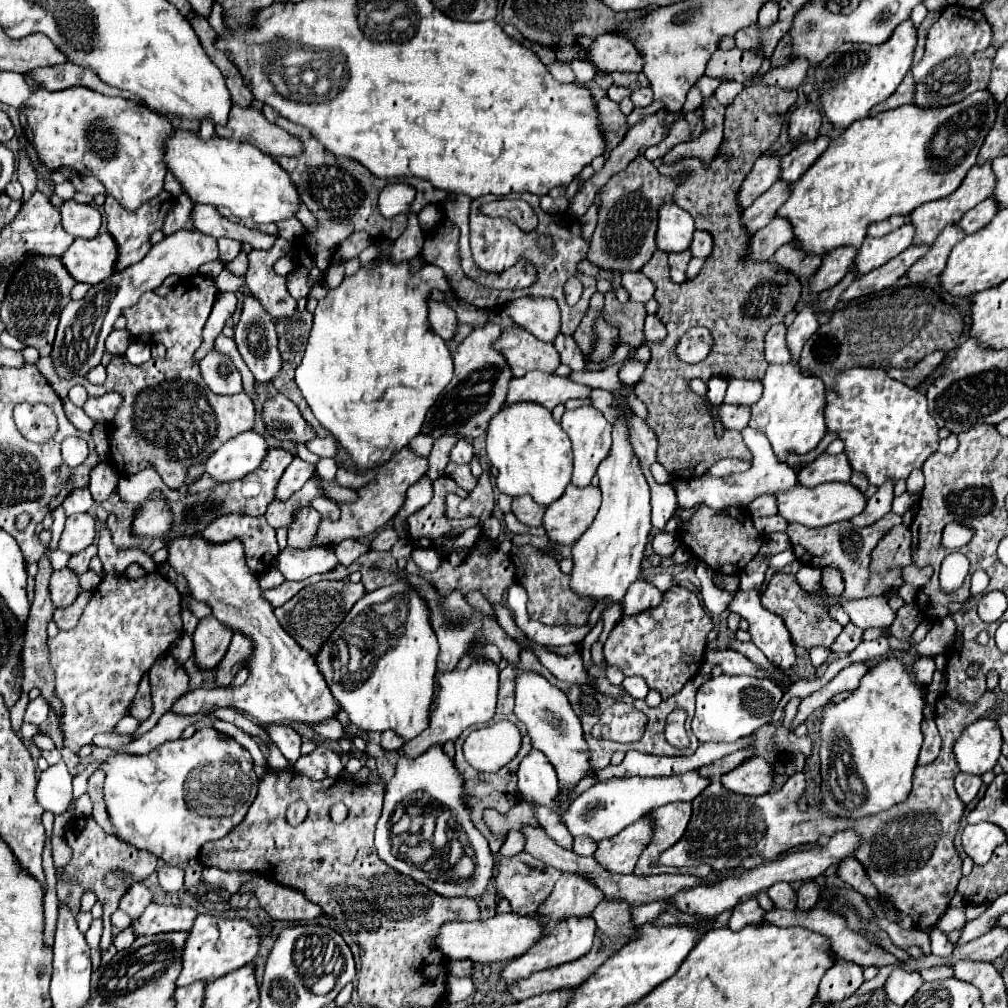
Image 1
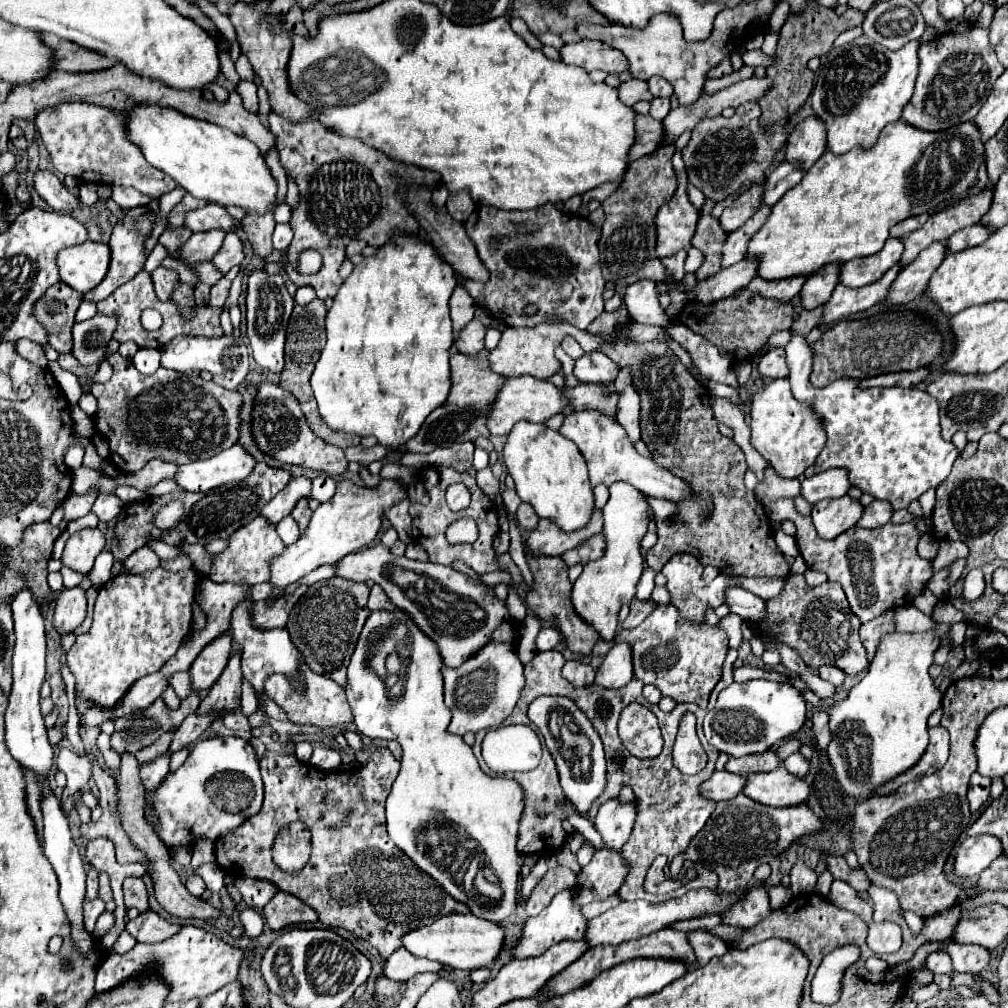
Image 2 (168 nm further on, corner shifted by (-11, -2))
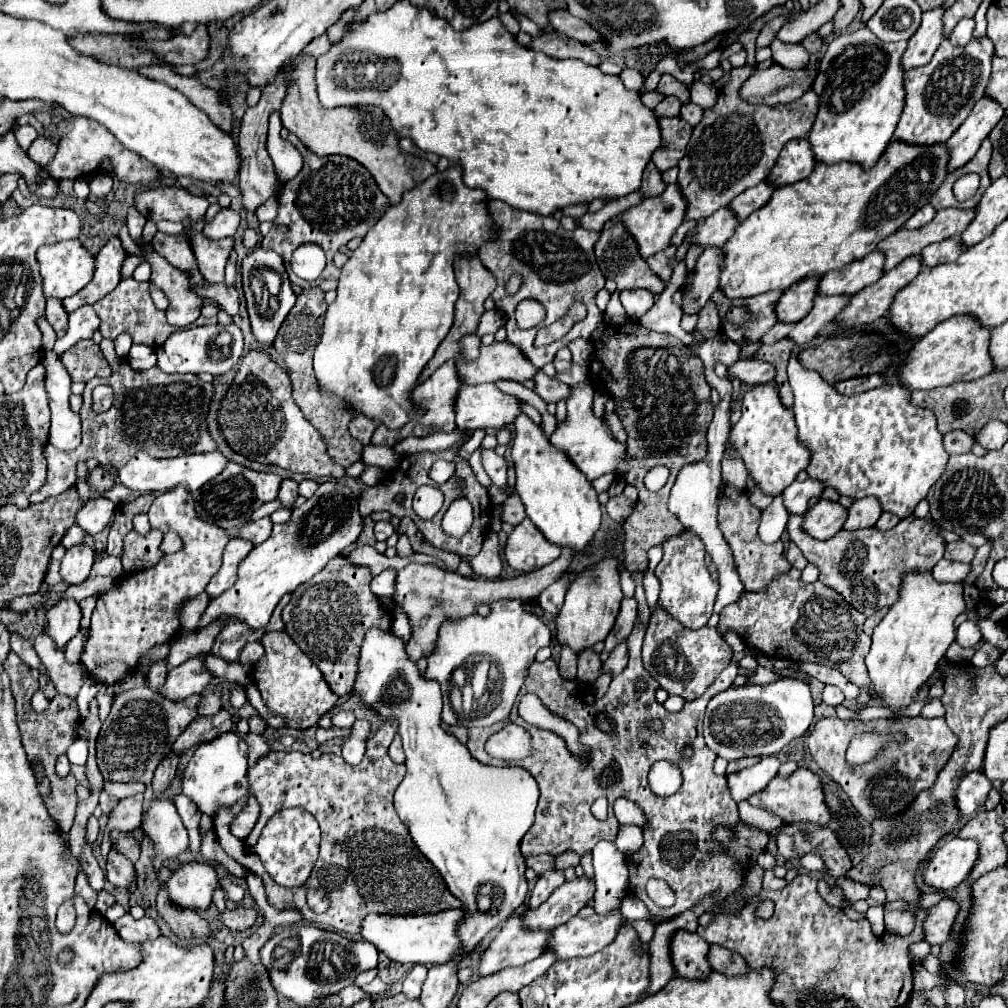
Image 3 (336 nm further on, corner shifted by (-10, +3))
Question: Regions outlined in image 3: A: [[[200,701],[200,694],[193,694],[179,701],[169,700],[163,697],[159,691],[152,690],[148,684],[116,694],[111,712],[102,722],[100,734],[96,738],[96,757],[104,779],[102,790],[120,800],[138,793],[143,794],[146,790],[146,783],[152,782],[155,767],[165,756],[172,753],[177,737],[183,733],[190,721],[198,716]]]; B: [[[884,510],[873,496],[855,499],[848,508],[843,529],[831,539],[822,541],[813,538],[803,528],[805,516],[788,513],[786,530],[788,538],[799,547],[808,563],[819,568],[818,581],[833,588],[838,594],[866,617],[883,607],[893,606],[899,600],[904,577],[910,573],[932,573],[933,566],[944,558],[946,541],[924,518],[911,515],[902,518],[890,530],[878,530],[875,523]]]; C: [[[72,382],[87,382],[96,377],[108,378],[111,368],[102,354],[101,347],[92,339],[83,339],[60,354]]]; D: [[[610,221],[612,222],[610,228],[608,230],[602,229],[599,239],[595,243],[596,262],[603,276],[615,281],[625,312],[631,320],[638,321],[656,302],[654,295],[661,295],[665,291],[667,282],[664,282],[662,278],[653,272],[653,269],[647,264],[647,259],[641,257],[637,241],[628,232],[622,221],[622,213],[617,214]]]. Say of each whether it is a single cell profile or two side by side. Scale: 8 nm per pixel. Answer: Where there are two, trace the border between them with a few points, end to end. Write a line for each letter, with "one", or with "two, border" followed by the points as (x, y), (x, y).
A: two, border (104, 779), (118, 782), (142, 781), (145, 783)
B: two, border (874, 526), (851, 530), (843, 529)
C: one
D: two, border (620, 293), (625, 288), (646, 288), (653, 295)

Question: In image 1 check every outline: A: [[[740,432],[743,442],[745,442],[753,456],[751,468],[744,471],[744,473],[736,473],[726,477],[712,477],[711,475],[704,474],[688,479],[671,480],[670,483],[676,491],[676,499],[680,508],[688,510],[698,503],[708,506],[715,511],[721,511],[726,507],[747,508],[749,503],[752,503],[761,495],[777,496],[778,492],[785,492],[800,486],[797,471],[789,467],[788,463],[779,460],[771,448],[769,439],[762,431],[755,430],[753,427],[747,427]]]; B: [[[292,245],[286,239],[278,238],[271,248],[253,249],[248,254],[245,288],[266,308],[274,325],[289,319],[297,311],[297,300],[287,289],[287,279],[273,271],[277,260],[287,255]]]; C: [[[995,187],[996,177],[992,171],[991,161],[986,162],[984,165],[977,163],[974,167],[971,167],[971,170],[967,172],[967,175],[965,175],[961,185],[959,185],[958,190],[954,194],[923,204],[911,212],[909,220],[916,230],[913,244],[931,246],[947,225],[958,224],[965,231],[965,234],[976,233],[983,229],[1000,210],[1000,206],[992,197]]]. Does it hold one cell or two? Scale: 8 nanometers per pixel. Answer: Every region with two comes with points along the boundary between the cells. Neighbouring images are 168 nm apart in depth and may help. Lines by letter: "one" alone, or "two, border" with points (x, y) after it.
A: one
B: one
C: two, border (991, 197), (988, 196), (973, 206), (958, 221), (958, 224)

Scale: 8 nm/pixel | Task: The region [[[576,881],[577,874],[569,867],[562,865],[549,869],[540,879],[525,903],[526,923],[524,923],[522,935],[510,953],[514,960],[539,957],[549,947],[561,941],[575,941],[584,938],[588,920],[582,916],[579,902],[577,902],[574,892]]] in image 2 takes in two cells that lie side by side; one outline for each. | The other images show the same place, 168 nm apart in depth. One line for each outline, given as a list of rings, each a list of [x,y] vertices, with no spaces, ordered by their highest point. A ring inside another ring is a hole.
[[[559,865],[549,869],[534,887],[525,903],[525,915],[539,915],[552,901],[556,894],[563,890],[575,890],[577,874],[569,867]]]
[[[563,890],[555,895],[539,915],[533,917],[527,916],[526,923],[524,923],[522,929],[522,935],[518,938],[518,942],[514,949],[512,949],[510,955],[512,955],[514,960],[539,957],[543,955],[549,947],[561,943],[561,941],[583,939],[588,920],[582,915],[575,892],[573,890]]]

